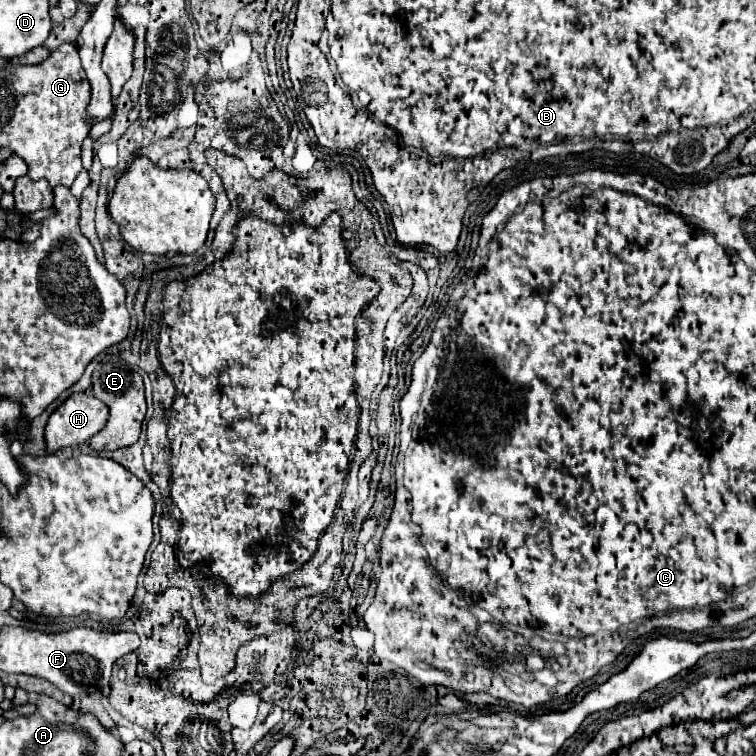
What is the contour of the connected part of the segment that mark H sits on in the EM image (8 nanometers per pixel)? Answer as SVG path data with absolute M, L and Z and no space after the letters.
M88 392L72 394L46 424L46 452L78 446L98 434L108 420L108 408Z

